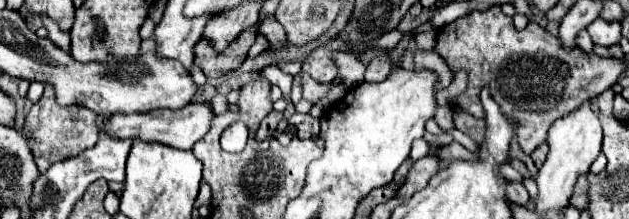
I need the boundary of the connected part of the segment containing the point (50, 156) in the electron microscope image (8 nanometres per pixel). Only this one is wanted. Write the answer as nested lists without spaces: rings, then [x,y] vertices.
[[[51,83],[45,85],[45,93],[43,97],[31,107],[31,111],[25,117],[25,125],[27,129],[33,133],[35,137],[35,163],[39,167],[39,171],[47,171],[47,167],[59,159],[67,159],[71,155],[77,155],[79,151],[93,147],[97,143],[99,137],[99,129],[97,129],[97,115],[87,111],[87,107],[79,107],[79,105],[67,105],[67,107],[59,107],[57,99],[55,99],[55,89],[51,87]]]

